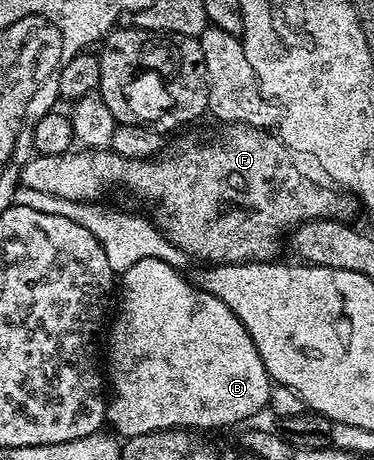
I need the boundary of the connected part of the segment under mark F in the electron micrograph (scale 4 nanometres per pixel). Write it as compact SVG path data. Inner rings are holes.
M233 124L222 129L224 132L220 134L216 140L211 140L208 144L191 144L188 148L183 148L180 152L175 152L172 156L166 154L160 155L158 158L150 160L130 160L121 154L110 151L106 148L88 148L86 150L72 150L65 154L49 154L41 156L38 154L32 155L30 158L24 159L23 169L19 171L20 185L29 190L37 190L41 194L53 194L57 198L65 198L66 200L78 200L80 202L95 202L100 198L106 188L111 188L116 184L119 188L124 188L127 192L132 192L135 196L140 196L143 200L148 200L151 204L156 204L163 213L157 219L158 227L169 238L169 242L173 242L173 246L177 246L183 252L186 252L188 257L199 260L207 260L211 264L250 264L252 262L271 262L276 259L275 256L279 252L279 239L284 236L288 230L294 230L300 224L309 222L310 220L329 220L332 218L351 218L357 209L357 204L350 195L344 194L342 191L336 190L334 187L326 186L322 188L319 184L314 184L297 165L294 164L293 153L278 135L272 134L270 131L262 128L250 128L248 124Z

